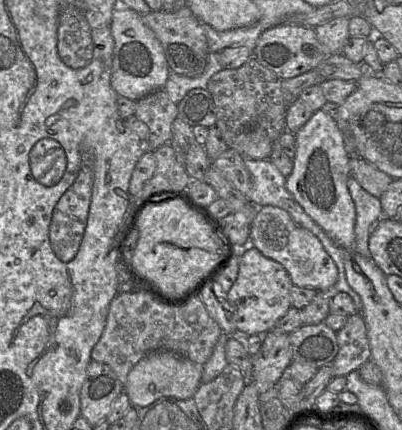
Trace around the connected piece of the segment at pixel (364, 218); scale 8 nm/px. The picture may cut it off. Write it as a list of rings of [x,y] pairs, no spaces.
[[[351,175],[347,180],[347,187],[355,205],[355,252],[365,257],[371,257],[368,247],[369,228],[375,221],[380,221],[384,215],[380,198],[364,190]]]

